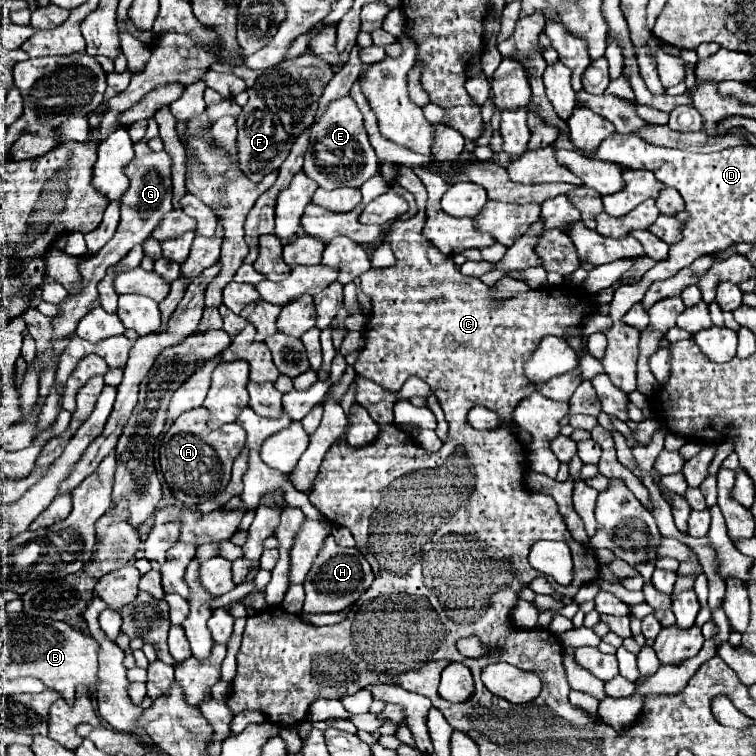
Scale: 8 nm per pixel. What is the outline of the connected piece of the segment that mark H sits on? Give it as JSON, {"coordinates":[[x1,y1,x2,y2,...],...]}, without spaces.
{"coordinates":[[329,536,303,584,307,594,303,612,343,612,371,586,371,582,373,572,365,556,357,548,337,546,333,536]]}

